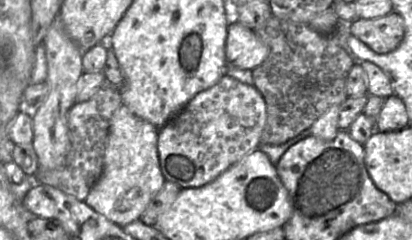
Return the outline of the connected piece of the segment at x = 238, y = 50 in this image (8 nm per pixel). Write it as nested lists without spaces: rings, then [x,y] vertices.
[[[239,21],[229,24],[225,54],[227,67],[253,70],[264,62],[269,50],[254,30]]]

